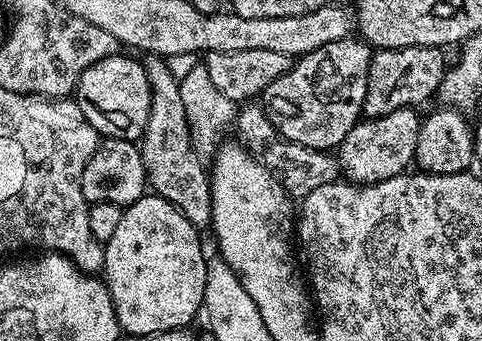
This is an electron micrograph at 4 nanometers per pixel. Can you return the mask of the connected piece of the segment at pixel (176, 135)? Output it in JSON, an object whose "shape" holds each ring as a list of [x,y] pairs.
{"shape":[[[147,58],[144,66],[150,86],[150,112],[148,125],[140,140],[140,150],[149,190],[173,205],[193,227],[209,228],[212,217],[210,176],[193,151],[189,123],[180,99],[179,80],[169,71],[165,58]]]}

